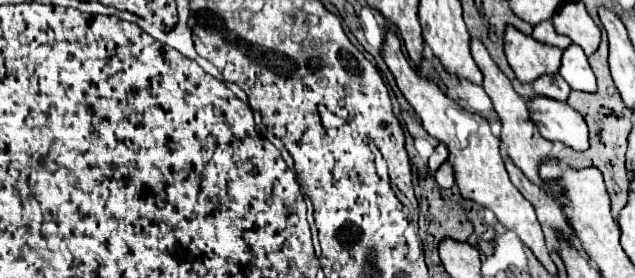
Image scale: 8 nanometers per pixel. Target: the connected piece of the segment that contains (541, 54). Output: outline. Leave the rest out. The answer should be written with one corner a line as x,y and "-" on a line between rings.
510,28
504,36
504,50
508,62
520,82
534,82
544,74
556,74
560,68
562,50
536,42
532,36

